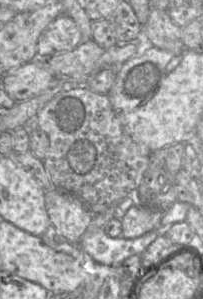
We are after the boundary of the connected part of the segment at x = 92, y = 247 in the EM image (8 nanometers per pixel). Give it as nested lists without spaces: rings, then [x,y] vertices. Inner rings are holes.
[[[88,228],[78,244],[98,264],[118,266],[133,255],[141,255],[157,237],[158,228],[133,239],[112,238],[102,228]]]

